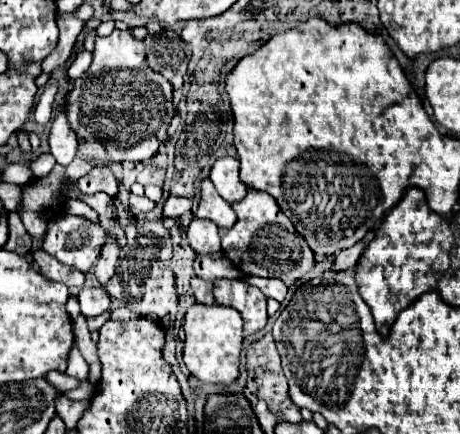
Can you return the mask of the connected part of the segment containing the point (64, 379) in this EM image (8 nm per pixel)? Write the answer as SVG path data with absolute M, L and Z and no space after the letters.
M60 371L48 373L48 375L46 375L46 379L48 379L56 389L60 389L62 393L64 393L64 391L70 391L70 389L76 389L76 387L80 385L80 381L78 381L78 379L70 377L70 375L66 375L66 373L60 373Z

